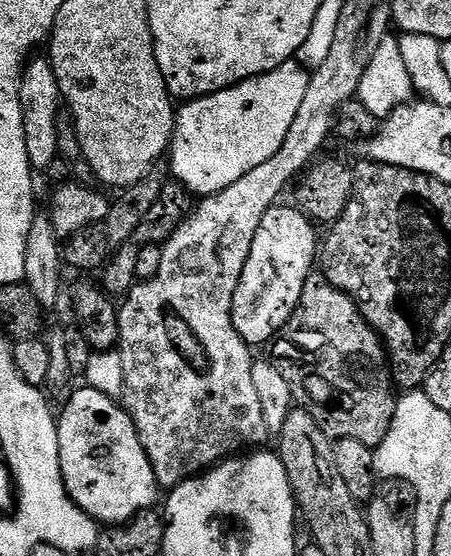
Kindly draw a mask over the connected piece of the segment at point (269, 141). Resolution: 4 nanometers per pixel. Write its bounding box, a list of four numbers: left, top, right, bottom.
[169,60,311,196]

